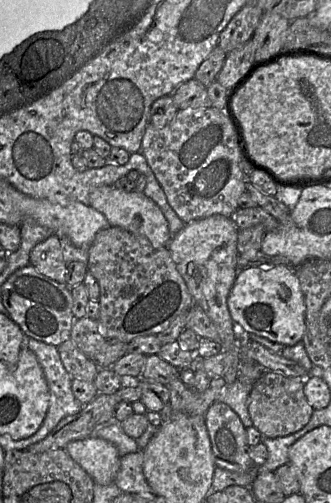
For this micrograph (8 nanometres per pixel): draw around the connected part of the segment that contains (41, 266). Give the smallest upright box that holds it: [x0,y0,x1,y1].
[30,234,67,284]

